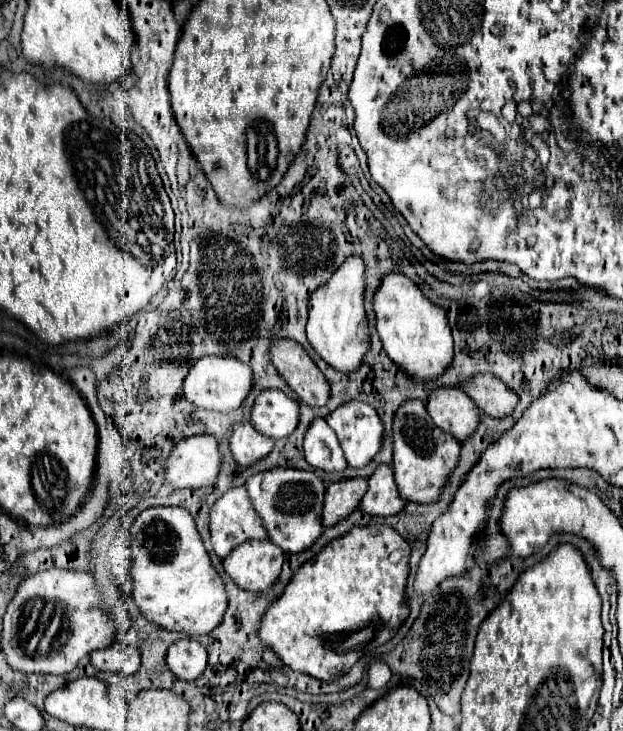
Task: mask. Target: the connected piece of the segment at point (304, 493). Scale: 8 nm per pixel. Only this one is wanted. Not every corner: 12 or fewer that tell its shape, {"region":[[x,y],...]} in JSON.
{"region":[[276,468],[246,482],[270,540],[308,550],[324,532],[326,484]]}

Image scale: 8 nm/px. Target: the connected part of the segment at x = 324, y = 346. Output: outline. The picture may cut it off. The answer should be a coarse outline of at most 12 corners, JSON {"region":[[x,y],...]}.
{"region":[[348,258],[312,294],[308,340],[336,370],[370,352],[366,266]]}

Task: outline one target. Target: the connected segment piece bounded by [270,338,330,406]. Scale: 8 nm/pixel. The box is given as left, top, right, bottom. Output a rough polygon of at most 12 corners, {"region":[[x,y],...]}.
{"region":[[298,342],[270,356],[302,402],[330,400],[326,376]]}

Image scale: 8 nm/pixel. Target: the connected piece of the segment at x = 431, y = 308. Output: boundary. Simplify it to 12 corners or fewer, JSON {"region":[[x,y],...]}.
{"region":[[404,274],[374,296],[388,356],[412,380],[454,358],[446,312]]}

